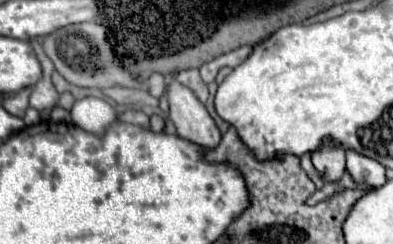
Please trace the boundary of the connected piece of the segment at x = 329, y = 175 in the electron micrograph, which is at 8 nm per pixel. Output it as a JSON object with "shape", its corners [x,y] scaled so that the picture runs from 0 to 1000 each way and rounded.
{"shape":[[[817,598],[791,631],[791,664],[822,746],[863,746],[878,713],[878,615],[863,615],[858,598]]]}

